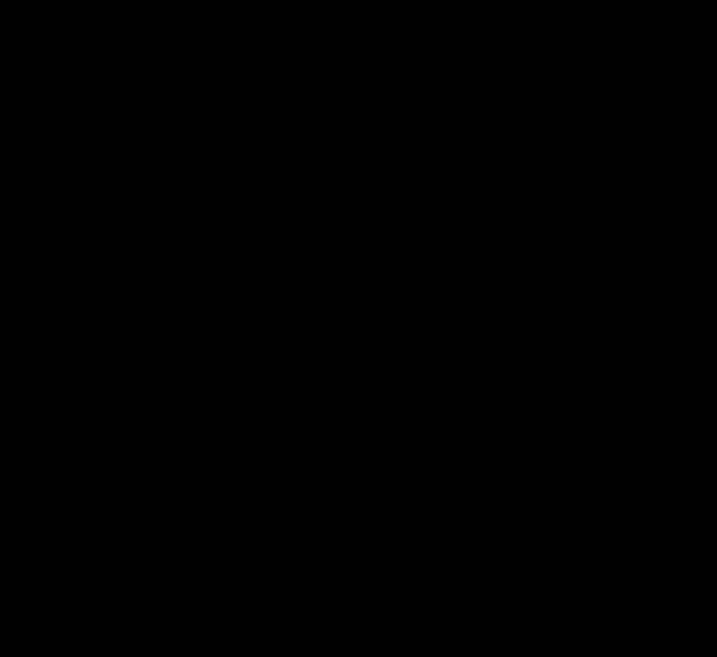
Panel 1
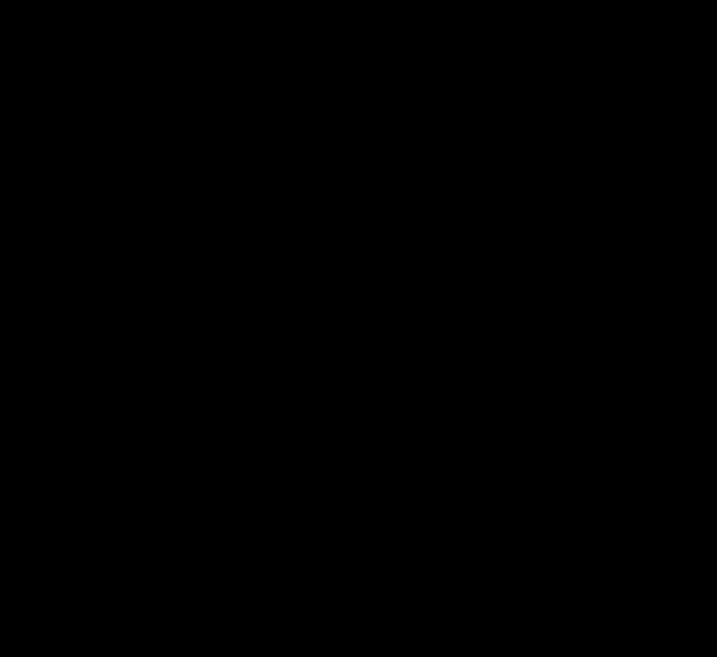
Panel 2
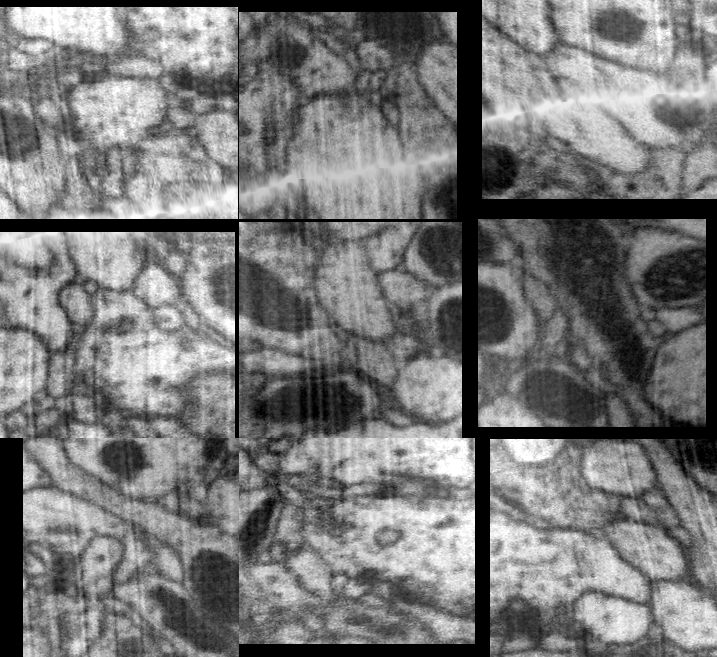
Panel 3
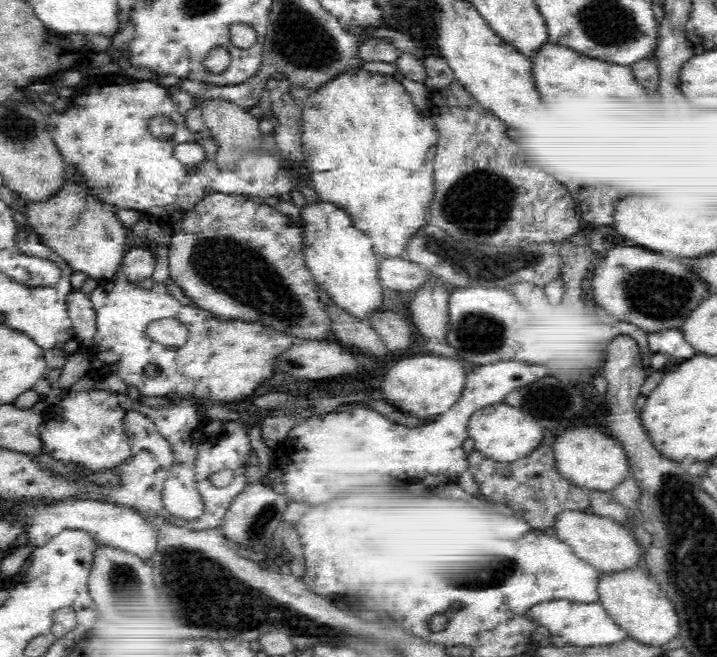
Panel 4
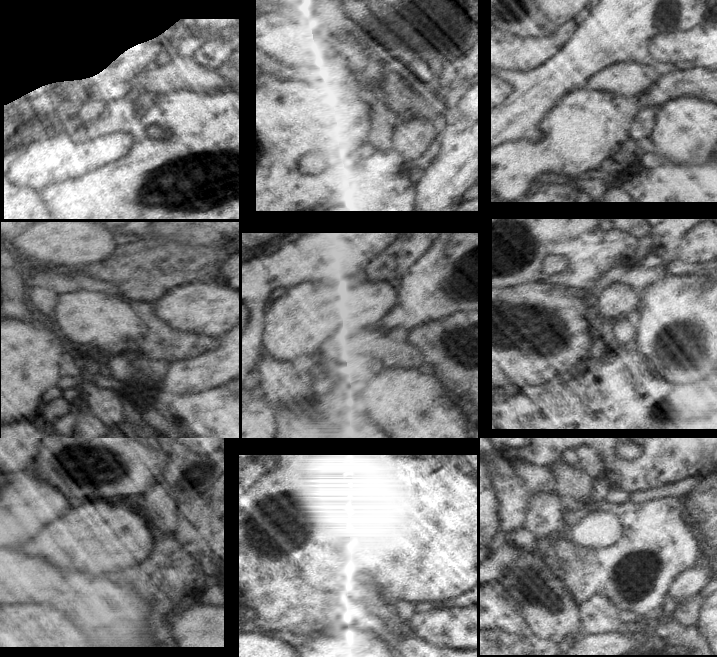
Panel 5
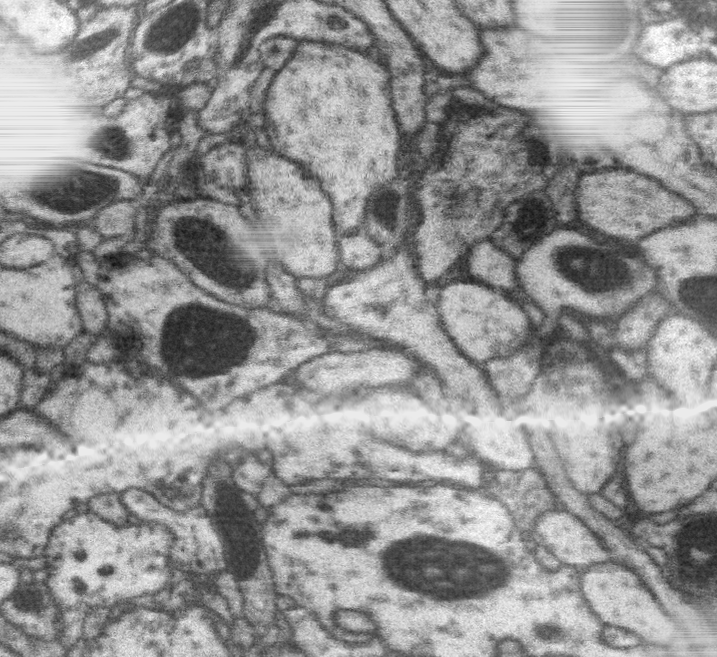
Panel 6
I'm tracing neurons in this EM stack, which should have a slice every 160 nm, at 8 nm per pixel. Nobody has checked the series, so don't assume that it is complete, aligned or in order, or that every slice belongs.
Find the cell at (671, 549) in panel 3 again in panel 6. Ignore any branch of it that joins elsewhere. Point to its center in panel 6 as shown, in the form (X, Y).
(564, 535)

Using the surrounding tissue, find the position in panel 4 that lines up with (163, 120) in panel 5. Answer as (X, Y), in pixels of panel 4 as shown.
(465, 630)

